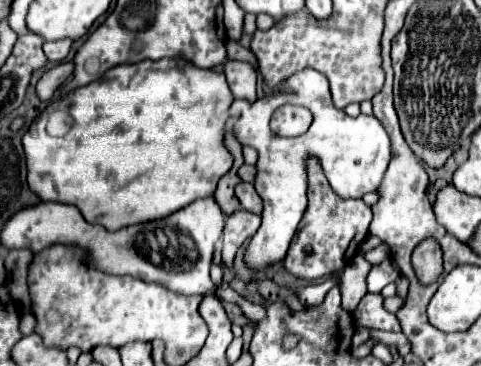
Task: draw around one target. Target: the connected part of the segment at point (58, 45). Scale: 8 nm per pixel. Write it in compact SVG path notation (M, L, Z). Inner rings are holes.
M70 39L50 41L50 43L44 43L44 53L46 53L48 61L52 61L52 63L60 63L60 61L66 59L70 47L72 47L72 41L70 41Z

